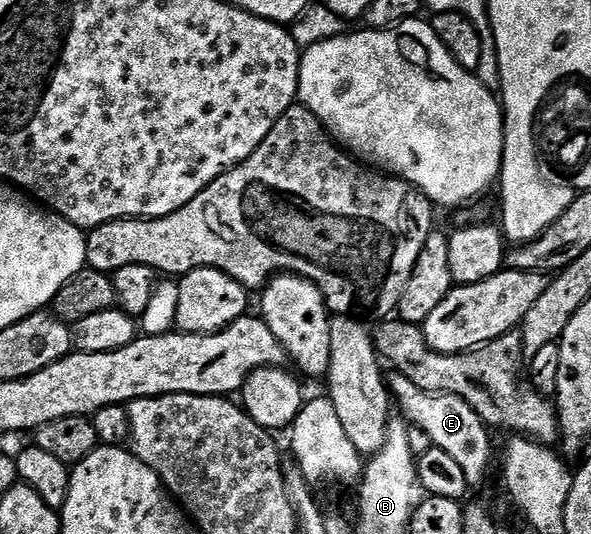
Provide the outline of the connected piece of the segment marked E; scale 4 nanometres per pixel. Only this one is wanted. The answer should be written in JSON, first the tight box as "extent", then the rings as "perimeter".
{"extent":[390,375,492,486],"perimeter":[[[393,375],[390,390],[393,399],[400,406],[401,417],[412,426],[424,430],[431,438],[433,447],[450,454],[465,471],[470,486],[476,486],[486,476],[492,458],[490,430],[477,412],[468,403],[456,395],[422,391],[403,376]]]}

